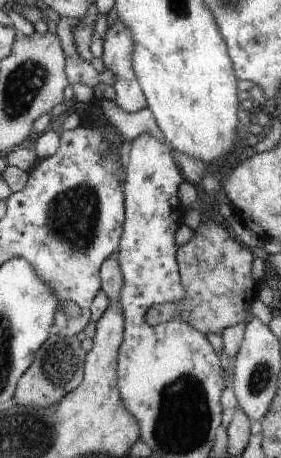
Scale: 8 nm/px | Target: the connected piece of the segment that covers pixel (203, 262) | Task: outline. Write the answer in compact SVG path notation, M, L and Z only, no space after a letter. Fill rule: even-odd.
M202 215L193 237L177 249L176 261L185 298L180 302L158 303L148 308L145 316L151 326L180 316L206 336L210 332L221 335L223 329L245 321L261 287L256 285L251 274L252 253L232 239L225 225Z

